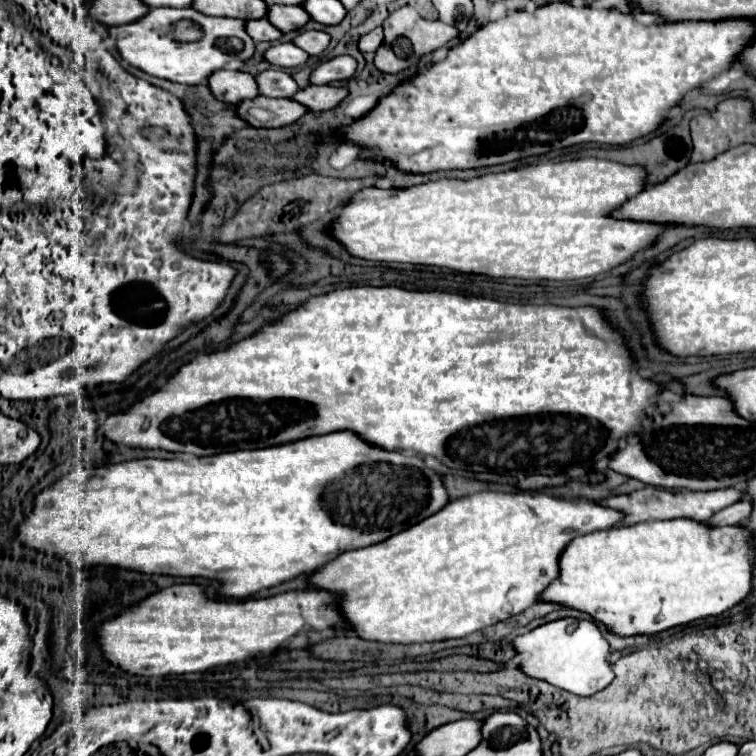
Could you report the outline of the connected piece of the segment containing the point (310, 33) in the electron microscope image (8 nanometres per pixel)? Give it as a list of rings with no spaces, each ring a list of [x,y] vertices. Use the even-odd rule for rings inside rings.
[[[307,30],[307,32],[301,32],[293,44],[297,44],[301,50],[309,52],[311,56],[317,56],[321,54],[327,46],[329,46],[329,40],[331,36],[325,34],[325,32],[317,32],[317,30]]]

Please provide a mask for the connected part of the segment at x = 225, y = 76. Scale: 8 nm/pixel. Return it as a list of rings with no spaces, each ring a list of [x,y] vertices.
[[[217,70],[213,76],[209,76],[209,90],[211,94],[225,102],[225,104],[239,104],[241,100],[259,96],[255,76],[247,72],[231,72],[231,70]]]

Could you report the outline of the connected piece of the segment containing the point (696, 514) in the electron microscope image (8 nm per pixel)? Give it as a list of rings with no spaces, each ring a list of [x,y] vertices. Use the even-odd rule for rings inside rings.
[[[647,486],[647,488],[637,490],[633,494],[627,494],[627,496],[603,498],[603,500],[599,500],[599,504],[623,512],[621,526],[647,522],[647,520],[673,520],[673,518],[691,518],[691,520],[697,520],[697,522],[705,522],[713,514],[723,510],[725,506],[731,506],[737,500],[741,500],[741,496],[743,496],[743,492],[739,492],[739,490],[713,490],[713,492],[691,492],[691,490],[685,490],[685,492],[673,494],[673,492],[663,490],[663,488]]]

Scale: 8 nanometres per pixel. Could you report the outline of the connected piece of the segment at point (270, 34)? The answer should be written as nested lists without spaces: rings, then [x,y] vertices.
[[[267,18],[247,20],[247,22],[245,22],[245,30],[247,30],[249,36],[253,36],[253,40],[257,40],[257,42],[263,42],[265,38],[273,38],[273,40],[265,40],[265,42],[275,42],[275,40],[279,40],[279,38],[283,36],[273,24],[269,24]]]

